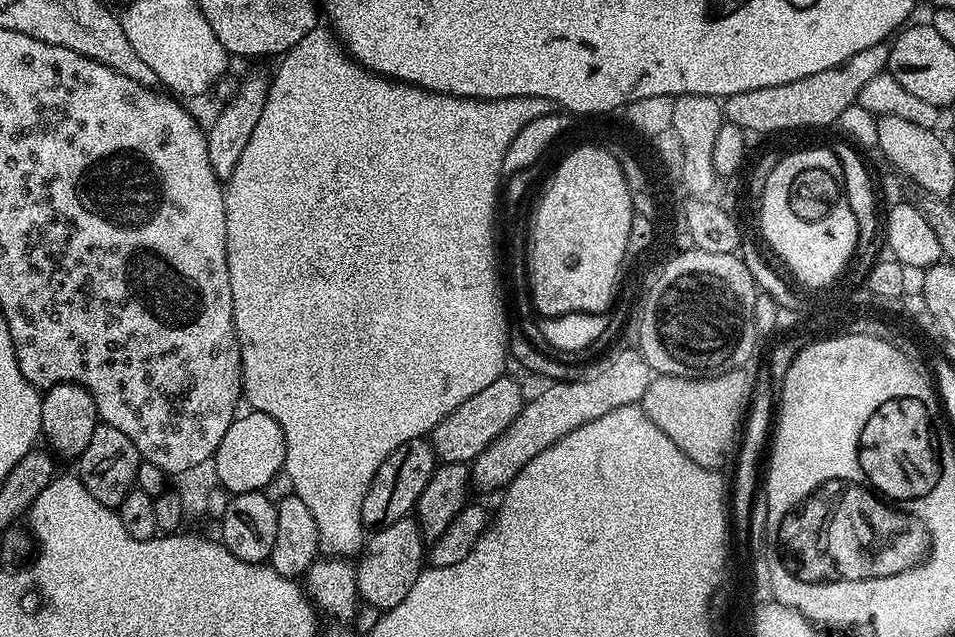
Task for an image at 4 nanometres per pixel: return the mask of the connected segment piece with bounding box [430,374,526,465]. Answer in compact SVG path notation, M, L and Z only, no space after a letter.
M501 374L496 377L486 390L478 390L474 398L466 398L462 406L458 406L450 414L446 414L434 426L430 433L430 443L436 451L437 461L446 464L466 464L471 465L473 460L494 442L518 418L518 414L524 409L526 395L520 389L520 384L509 374Z

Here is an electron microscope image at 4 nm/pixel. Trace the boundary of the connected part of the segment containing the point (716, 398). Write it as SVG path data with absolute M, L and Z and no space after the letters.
M747 367L735 368L721 376L703 376L697 380L653 375L650 386L646 386L643 410L686 458L698 462L698 466L723 469L723 464L737 455L738 437L752 402L754 376L748 371Z

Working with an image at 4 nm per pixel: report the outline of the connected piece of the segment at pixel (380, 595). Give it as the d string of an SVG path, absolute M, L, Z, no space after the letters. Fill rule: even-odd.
M406 515L398 522L390 522L385 528L375 529L364 542L364 553L354 564L359 599L379 610L398 606L398 602L410 594L410 586L418 582L420 573L426 567L426 541L419 523L411 515Z

